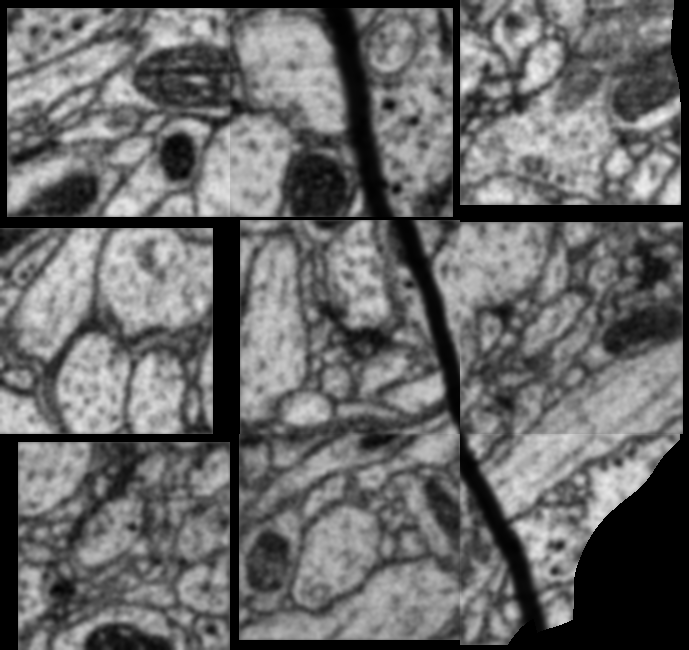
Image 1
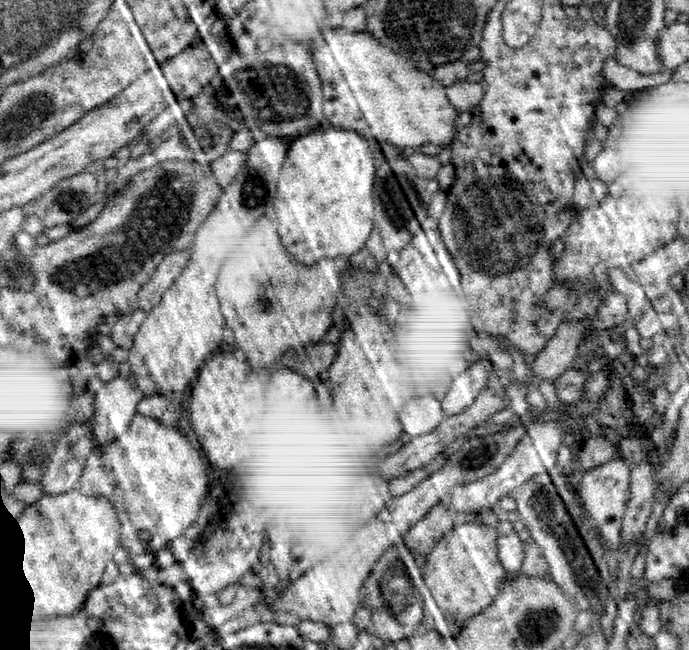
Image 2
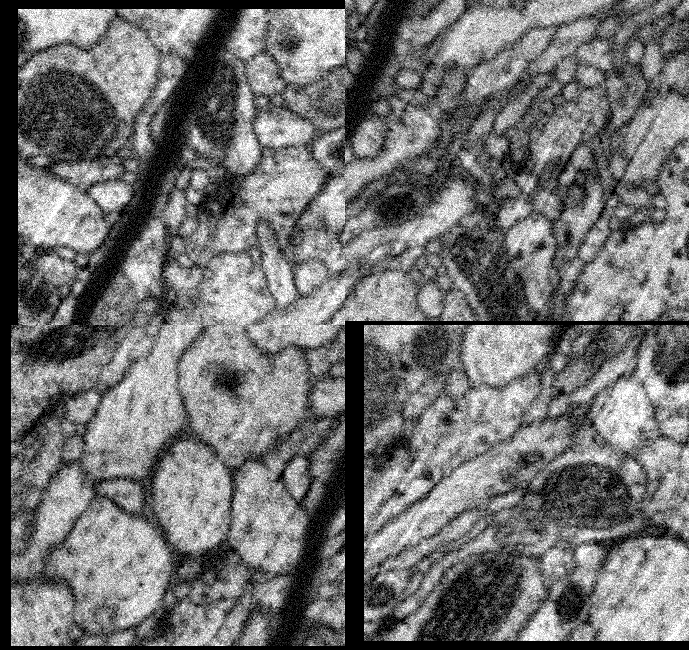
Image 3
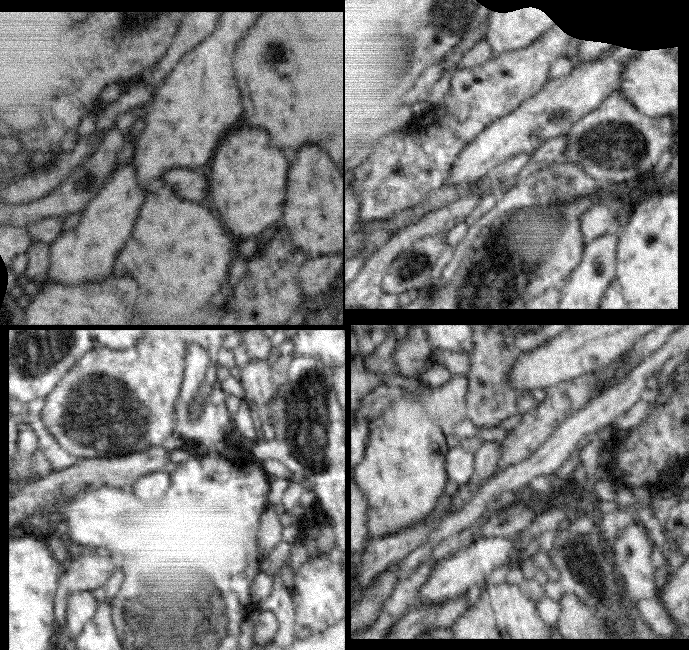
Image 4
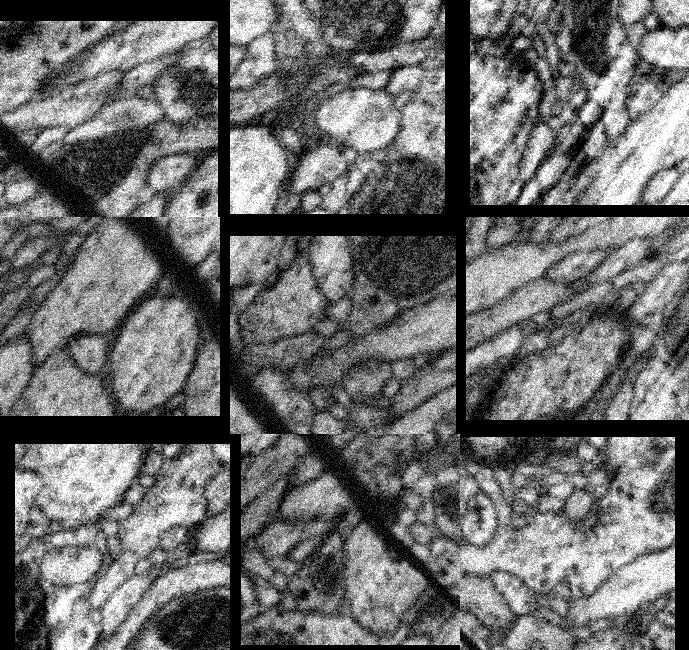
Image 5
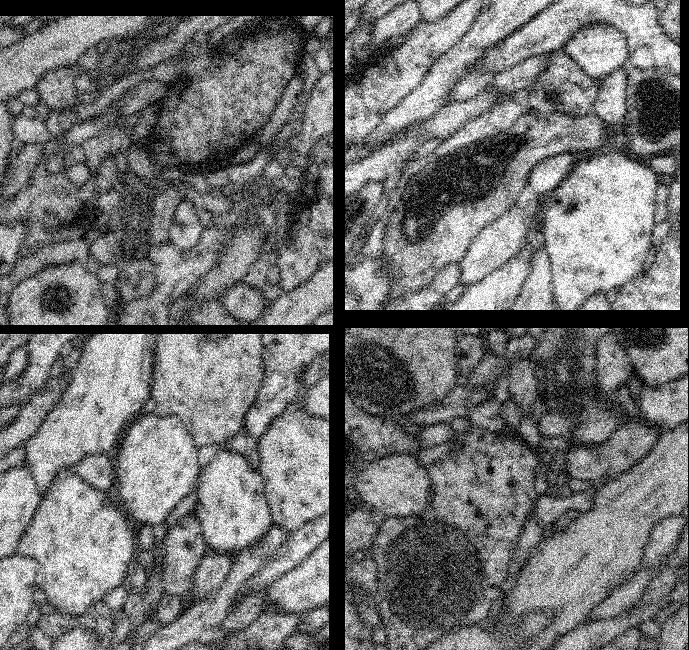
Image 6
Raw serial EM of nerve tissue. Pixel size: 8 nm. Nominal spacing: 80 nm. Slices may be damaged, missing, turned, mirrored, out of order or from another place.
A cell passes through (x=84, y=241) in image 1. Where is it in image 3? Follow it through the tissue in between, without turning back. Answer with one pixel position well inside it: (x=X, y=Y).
(x=135, y=422)

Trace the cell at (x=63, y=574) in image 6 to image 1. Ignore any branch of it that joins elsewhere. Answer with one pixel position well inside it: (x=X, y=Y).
(x=46, y=448)

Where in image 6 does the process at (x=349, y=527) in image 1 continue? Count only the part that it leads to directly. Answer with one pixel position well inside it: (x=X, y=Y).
(x=59, y=318)

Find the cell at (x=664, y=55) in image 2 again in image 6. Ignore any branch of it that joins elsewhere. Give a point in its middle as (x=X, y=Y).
(x=678, y=401)

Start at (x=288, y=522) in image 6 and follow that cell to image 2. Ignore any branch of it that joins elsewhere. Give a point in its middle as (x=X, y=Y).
(x=371, y=380)

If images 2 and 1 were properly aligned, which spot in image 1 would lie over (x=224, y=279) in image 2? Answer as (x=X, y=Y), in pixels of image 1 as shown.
(x=110, y=263)

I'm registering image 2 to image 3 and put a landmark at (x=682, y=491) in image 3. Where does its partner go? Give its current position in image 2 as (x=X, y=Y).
(x=361, y=90)

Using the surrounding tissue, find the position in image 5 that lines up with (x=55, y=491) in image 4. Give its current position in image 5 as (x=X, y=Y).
(x=294, y=77)

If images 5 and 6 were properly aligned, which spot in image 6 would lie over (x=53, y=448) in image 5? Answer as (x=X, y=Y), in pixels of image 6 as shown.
(x=45, y=526)

